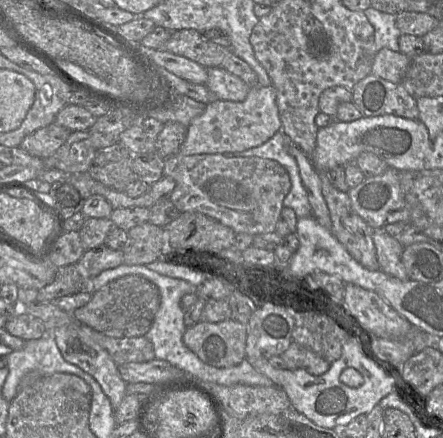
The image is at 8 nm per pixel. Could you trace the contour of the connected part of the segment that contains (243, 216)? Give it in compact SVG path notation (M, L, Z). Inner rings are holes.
M173 154L164 161L163 175L171 177L176 186L169 199L180 213L200 212L238 233L250 235L275 232L283 208L283 200L290 191L291 181L287 170L277 161L256 156L227 158L223 154Z

